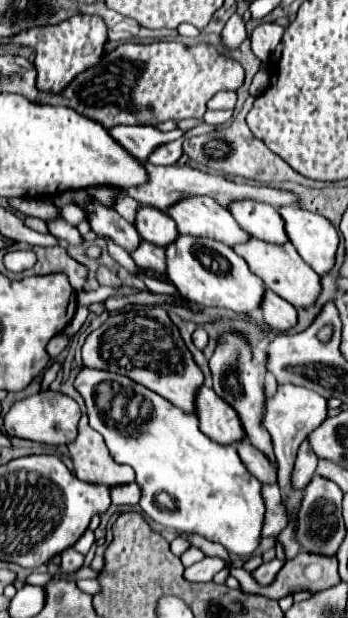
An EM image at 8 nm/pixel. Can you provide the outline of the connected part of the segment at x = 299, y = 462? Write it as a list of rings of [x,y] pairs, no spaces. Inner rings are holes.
[[[304,440],[298,448],[298,456],[296,456],[296,466],[292,472],[292,484],[296,484],[296,488],[304,488],[308,484],[308,480],[314,476],[318,458],[314,454],[314,450],[310,448],[308,440]]]

